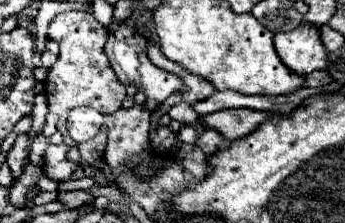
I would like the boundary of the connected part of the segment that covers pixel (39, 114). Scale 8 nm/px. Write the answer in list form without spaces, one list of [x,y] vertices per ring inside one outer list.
[[[38,94],[38,96],[36,96],[36,102],[34,102],[34,110],[32,110],[32,130],[28,132],[30,138],[34,138],[36,134],[42,132],[42,128],[44,128],[44,120],[46,120],[46,114],[48,114],[46,96],[44,96],[44,94]]]

